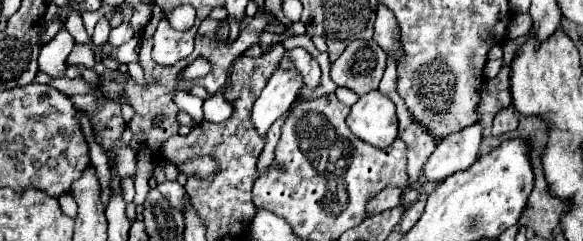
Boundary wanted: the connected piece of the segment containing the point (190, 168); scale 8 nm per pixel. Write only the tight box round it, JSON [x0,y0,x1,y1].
[178,158,218,178]

